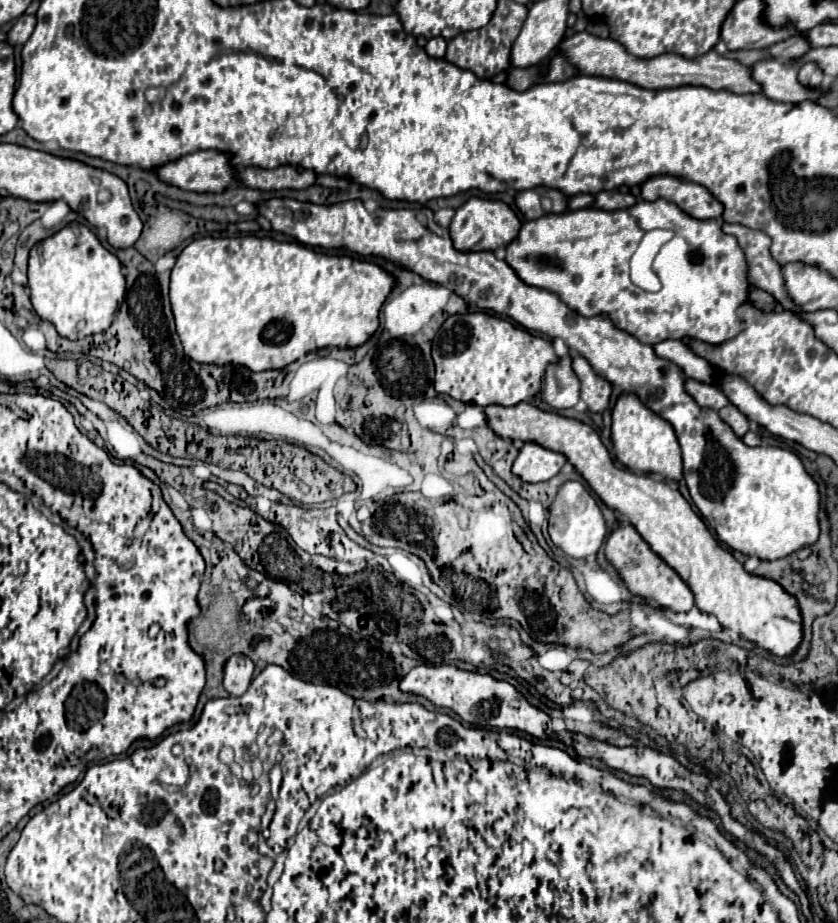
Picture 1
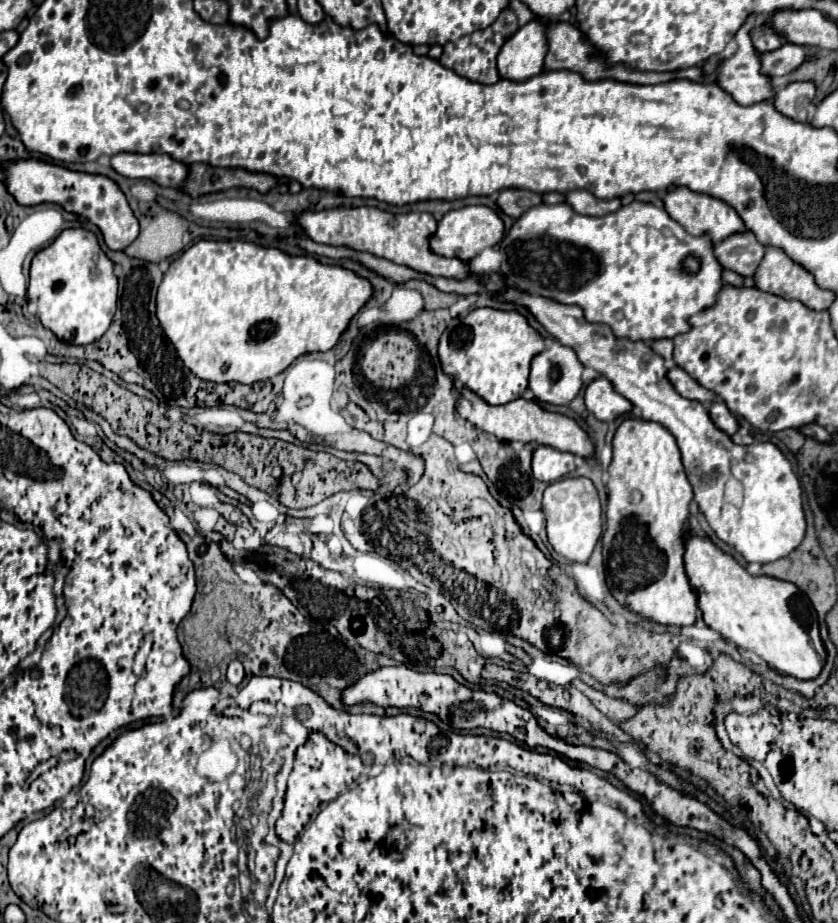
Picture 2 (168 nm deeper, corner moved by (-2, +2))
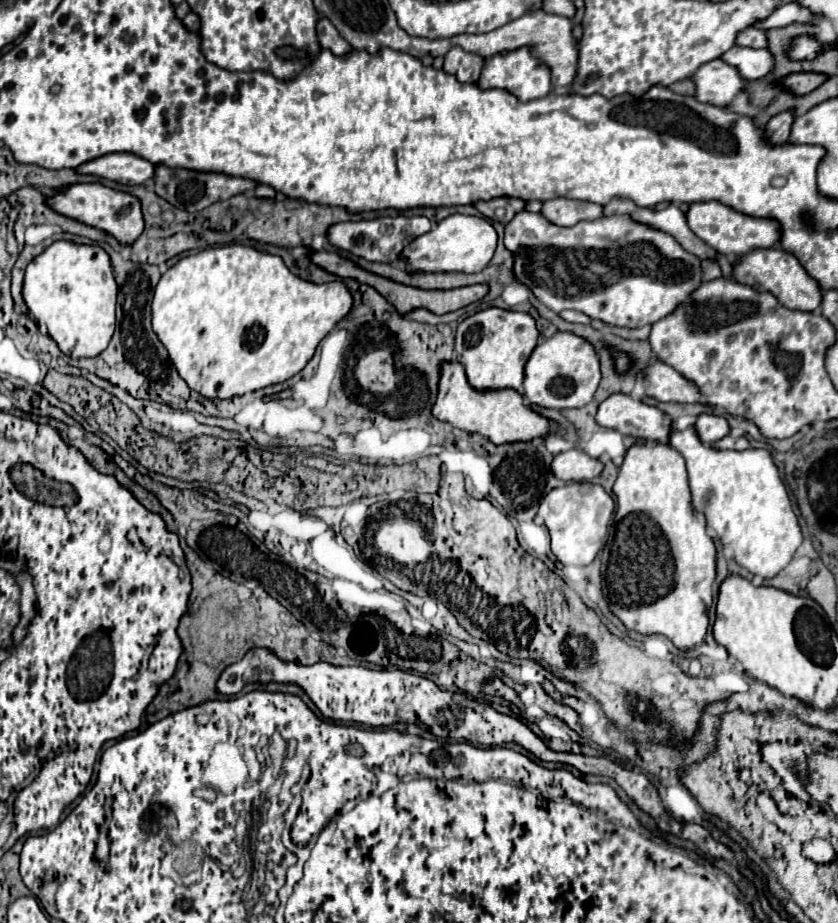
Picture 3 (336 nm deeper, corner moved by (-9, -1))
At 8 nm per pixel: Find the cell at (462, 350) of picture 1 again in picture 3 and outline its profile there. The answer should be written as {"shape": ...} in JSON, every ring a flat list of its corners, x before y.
{"shape":[[499,307,483,309,459,323,455,333,455,357,465,367,467,379,475,389,521,389,523,363,535,347,539,331,529,313,507,311]]}

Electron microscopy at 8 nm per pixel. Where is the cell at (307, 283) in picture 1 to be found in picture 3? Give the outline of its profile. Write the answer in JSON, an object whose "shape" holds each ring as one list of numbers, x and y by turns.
{"shape":[[225,245,225,247,215,247,215,249,205,249,199,251,195,255,187,255,183,259,179,259,173,267,169,267,157,287,155,287,155,295,153,295,153,303,151,303,151,325,153,331,157,333,159,341,165,345,169,359,173,363,173,367,177,369,179,377,193,389,199,391,203,397,209,399,231,399,235,395,245,395,281,381,287,381,289,377,297,375,307,361,313,357,319,341,335,327,335,323,339,319,343,319,343,315,347,315,347,311,351,309,351,293,347,291,347,287,341,281,333,281,333,283,323,283,323,285,315,285,315,283,303,283,303,279,291,275,291,271,287,271,283,259,279,259,277,255,269,255,269,253,261,253,255,251,253,247,245,247,245,245]]}

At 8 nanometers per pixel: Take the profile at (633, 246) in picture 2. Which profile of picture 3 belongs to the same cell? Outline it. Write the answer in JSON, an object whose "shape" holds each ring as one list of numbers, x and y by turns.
{"shape":[[521,211,505,225,505,247,515,255,515,277,527,285,533,295,551,311,559,313,563,309,581,311,593,319,601,319,613,327,643,327,653,325,663,319,695,287,701,285,701,259,683,251,671,235,655,231,653,227,643,227,641,223,631,223,627,215,599,217,595,221,583,221,575,227,555,227,547,223,543,215]]}

